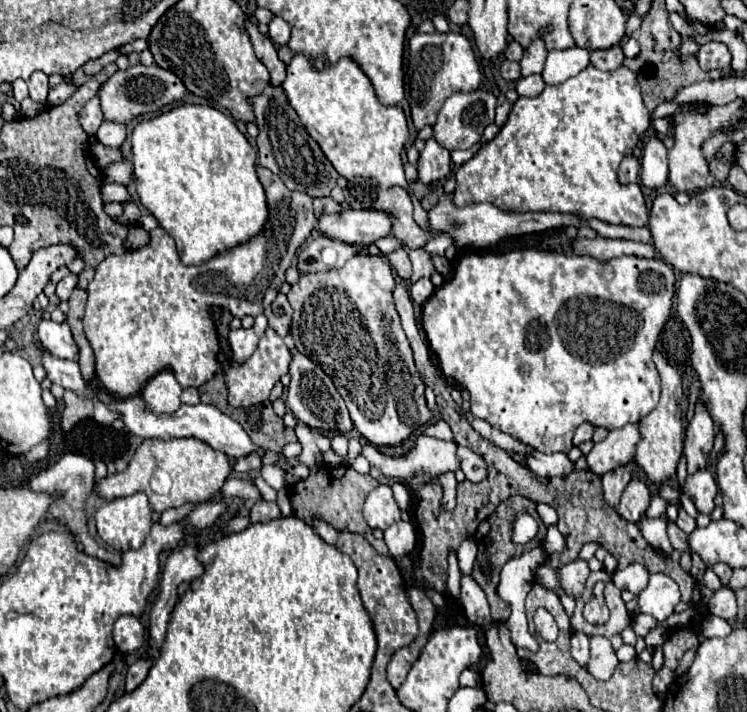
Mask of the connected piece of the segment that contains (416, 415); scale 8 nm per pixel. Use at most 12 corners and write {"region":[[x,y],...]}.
{"region":[[383,256],[303,274],[295,348],[371,444],[431,420]]}

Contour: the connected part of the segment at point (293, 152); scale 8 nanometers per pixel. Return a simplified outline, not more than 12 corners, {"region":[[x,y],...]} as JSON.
{"region":[[283,88],[253,98],[259,164],[329,196],[339,174]]}

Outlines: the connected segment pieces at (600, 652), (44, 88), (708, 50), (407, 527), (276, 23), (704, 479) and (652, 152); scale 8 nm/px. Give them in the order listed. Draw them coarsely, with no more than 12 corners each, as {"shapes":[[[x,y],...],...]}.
{"shapes":[[[591,636],[587,670],[609,680],[619,664],[609,638]],[[45,72],[27,80],[31,100],[47,102],[49,82]],[[721,42],[699,48],[697,62],[705,72],[727,68],[731,52]],[[395,522],[385,530],[391,556],[411,554],[417,530],[411,522]],[[283,18],[269,22],[269,38],[287,44],[291,28]],[[707,470],[687,474],[681,490],[697,512],[713,510],[717,484]],[[659,138],[643,148],[641,182],[667,184],[667,148]]]}

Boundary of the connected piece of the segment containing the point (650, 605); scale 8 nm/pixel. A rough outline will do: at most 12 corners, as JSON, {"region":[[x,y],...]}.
{"region":[[651,574],[639,608],[663,622],[681,602],[667,574]]}

